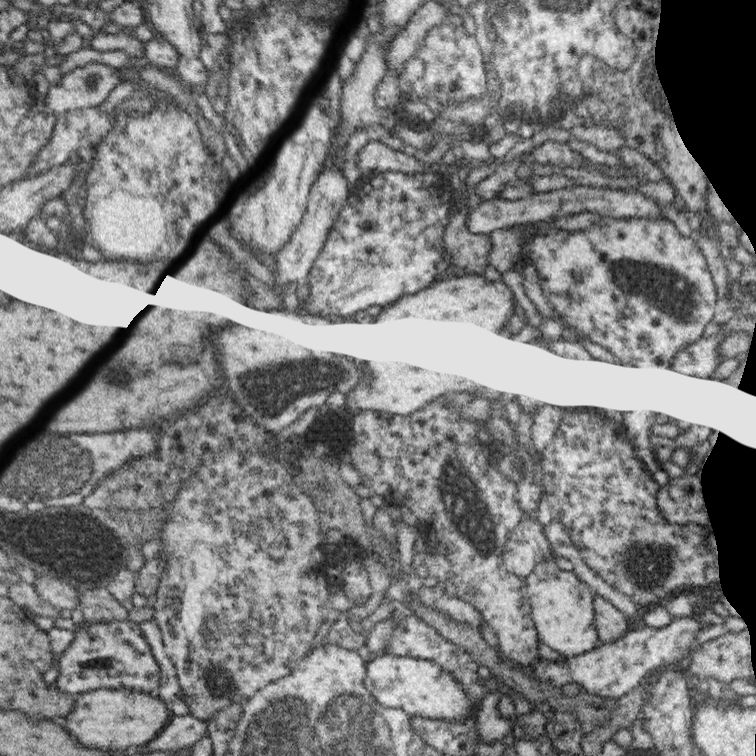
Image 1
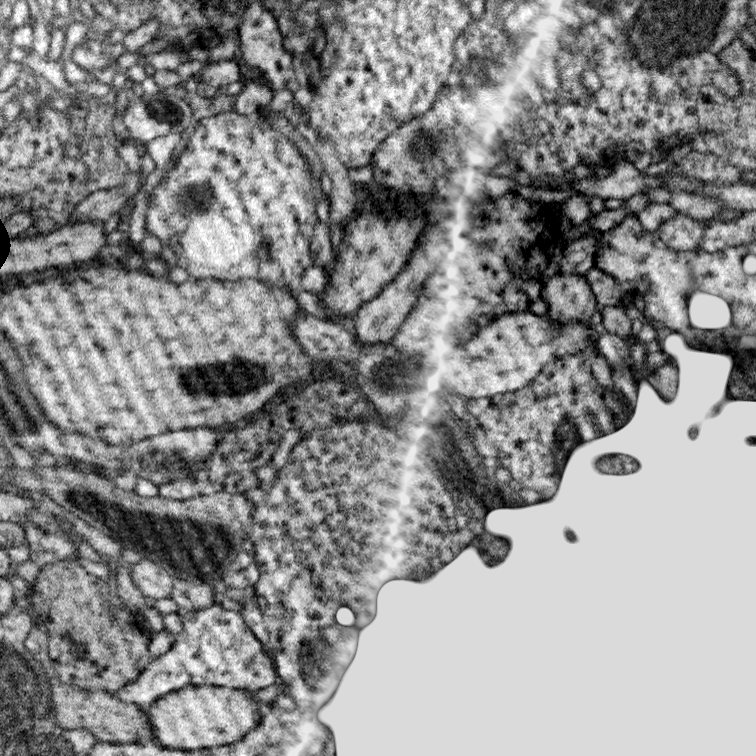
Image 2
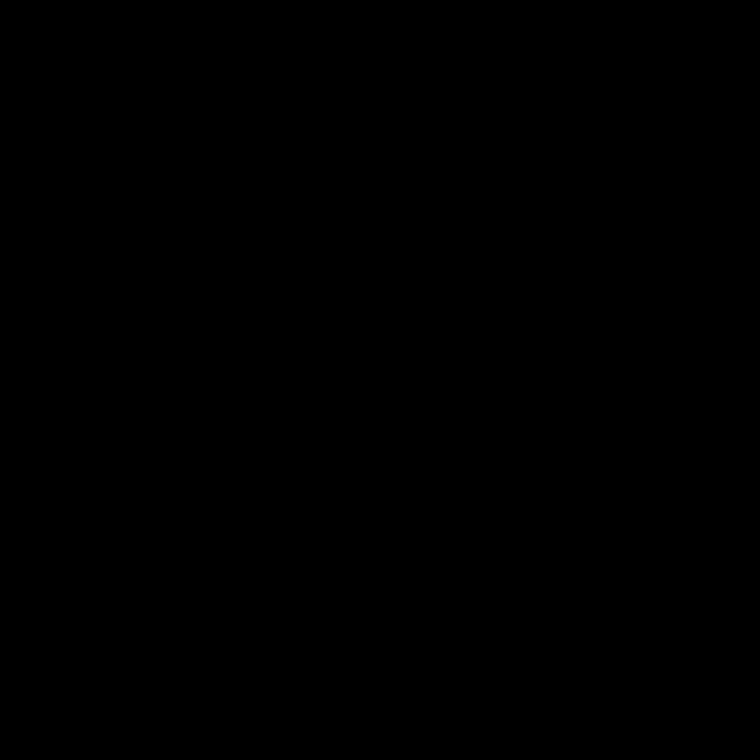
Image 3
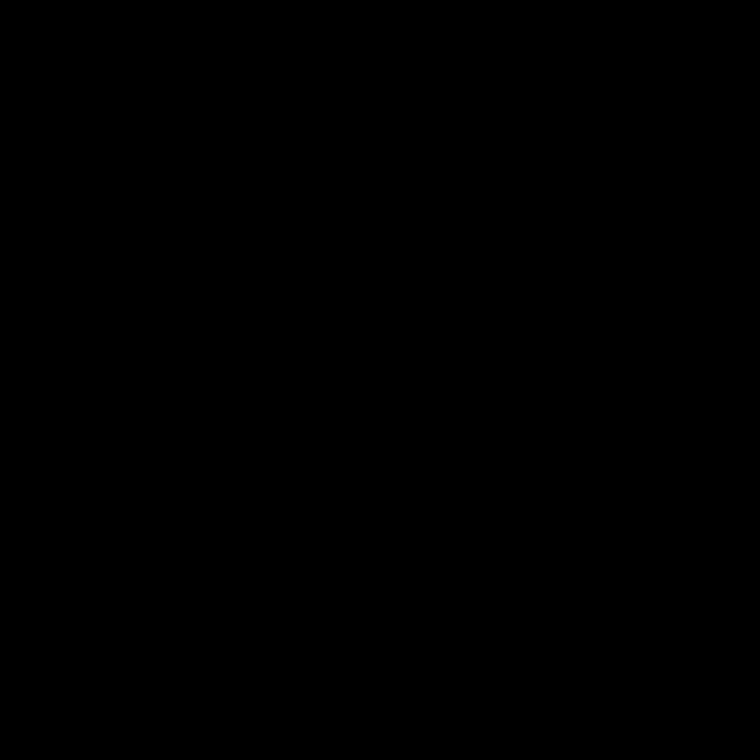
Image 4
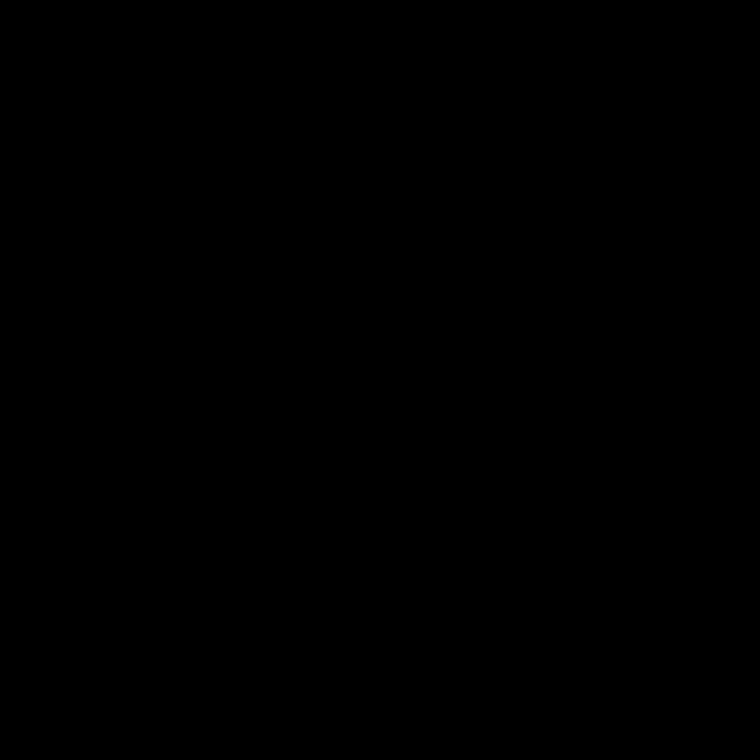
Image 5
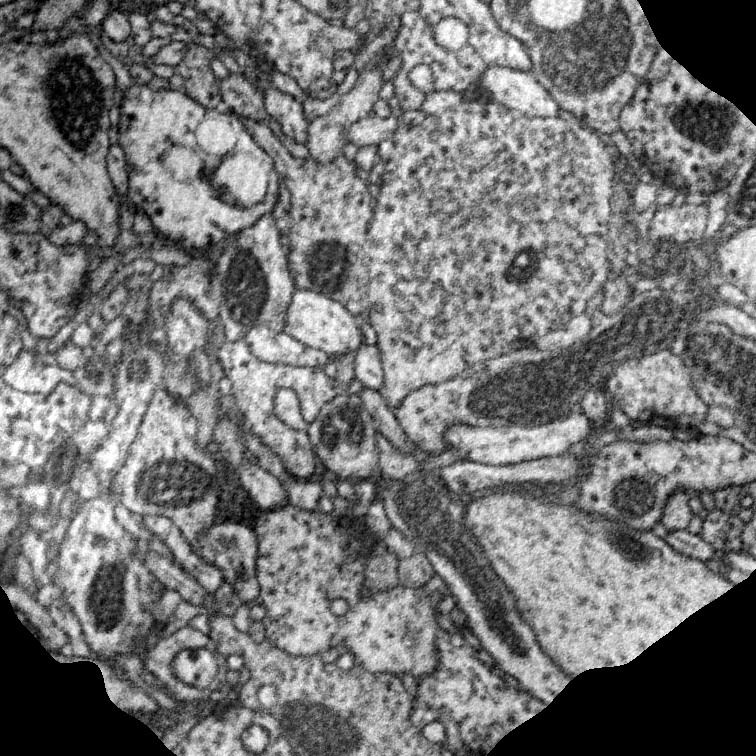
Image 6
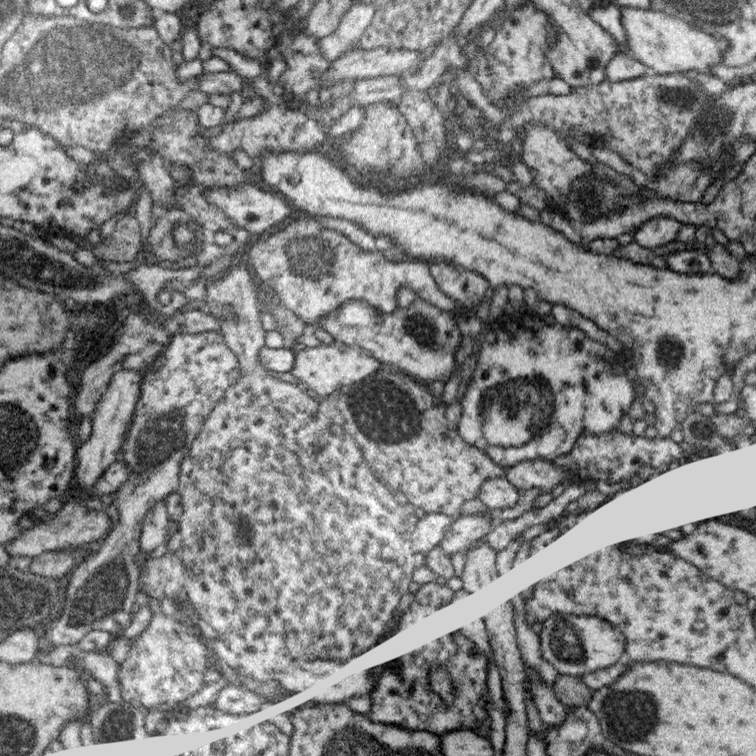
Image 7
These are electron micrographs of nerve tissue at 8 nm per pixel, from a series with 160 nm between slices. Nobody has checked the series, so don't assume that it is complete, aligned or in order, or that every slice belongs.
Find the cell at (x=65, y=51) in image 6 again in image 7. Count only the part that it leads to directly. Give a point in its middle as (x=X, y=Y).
(x=688, y=330)

